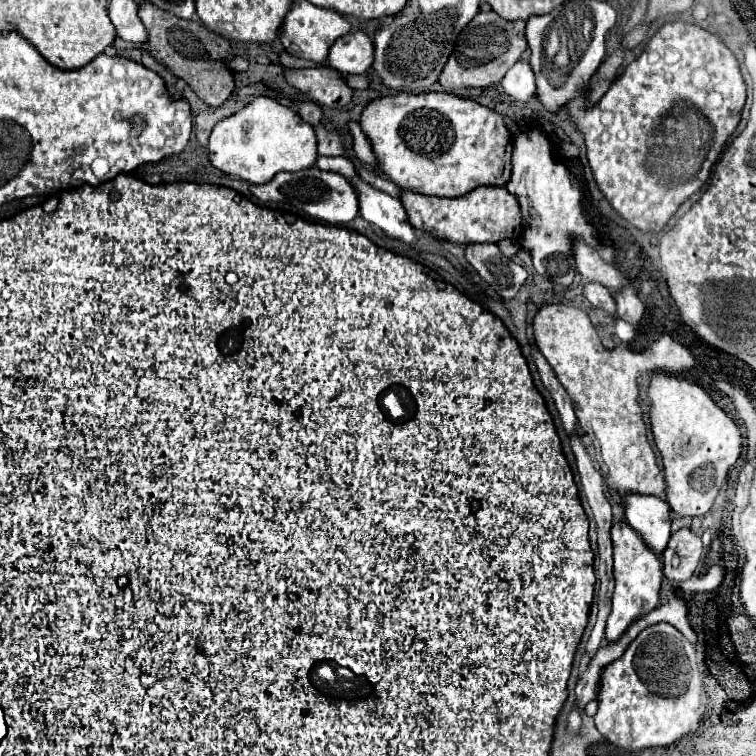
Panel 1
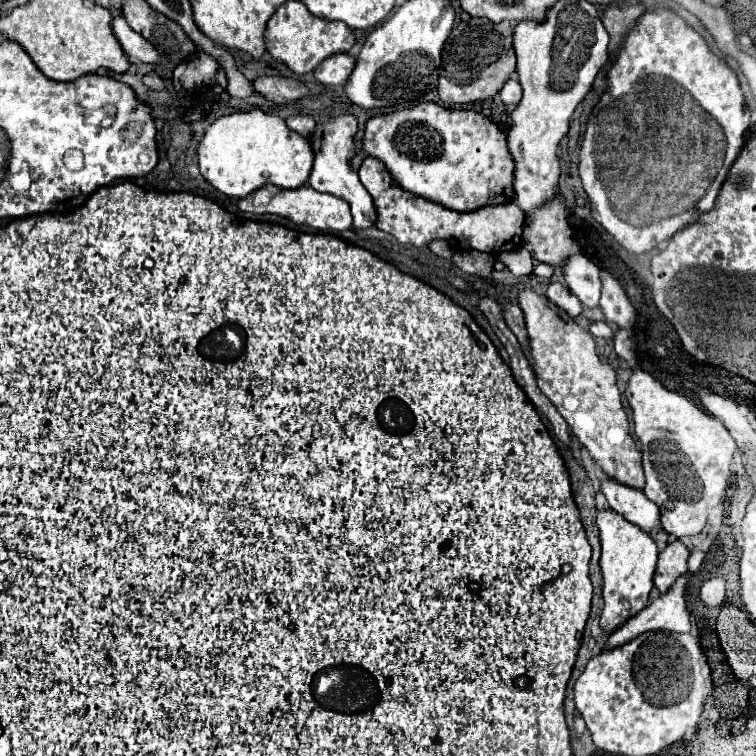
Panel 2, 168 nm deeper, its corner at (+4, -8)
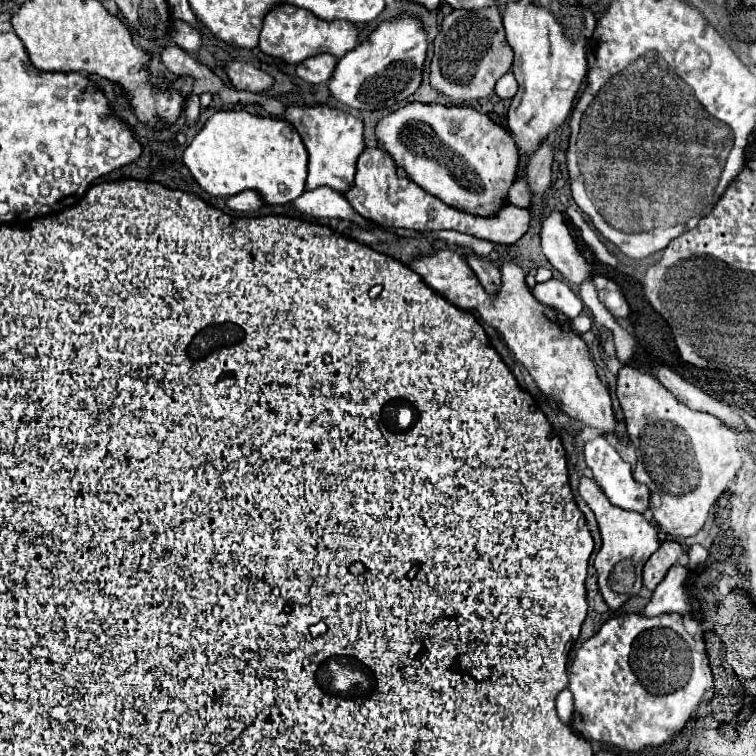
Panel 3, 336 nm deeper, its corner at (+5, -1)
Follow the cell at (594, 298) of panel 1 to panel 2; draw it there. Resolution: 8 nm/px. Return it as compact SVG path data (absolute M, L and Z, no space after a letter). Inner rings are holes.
M574 255L564 267L564 277L568 289L580 299L588 309L594 309L600 299L600 269L584 255Z

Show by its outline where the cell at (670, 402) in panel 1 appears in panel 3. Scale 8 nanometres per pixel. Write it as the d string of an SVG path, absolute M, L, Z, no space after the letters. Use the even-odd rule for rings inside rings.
M623 366L619 370L615 392L625 416L627 436L631 444L637 448L637 466L633 470L633 478L651 490L649 508L653 512L655 524L661 532L671 536L695 536L703 528L713 502L725 492L727 484L731 482L729 476L737 476L733 472L741 470L743 456L737 432L723 424L719 418L707 412L695 412L685 404L677 402L667 388L655 382L651 374L633 366Z

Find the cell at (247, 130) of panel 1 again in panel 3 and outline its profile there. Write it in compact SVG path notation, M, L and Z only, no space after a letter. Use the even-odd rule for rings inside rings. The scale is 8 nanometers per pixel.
M245 110L215 112L185 148L183 164L211 196L229 198L243 190L253 190L265 204L287 204L305 192L307 150L297 130L283 120L253 116ZM279 186L285 186L287 192L281 194Z

